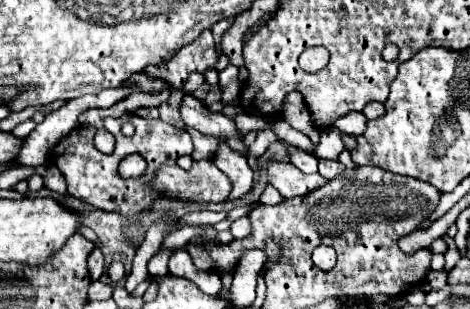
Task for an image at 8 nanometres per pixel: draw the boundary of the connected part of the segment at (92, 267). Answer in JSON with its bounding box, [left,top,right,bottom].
[89,249,103,277]

